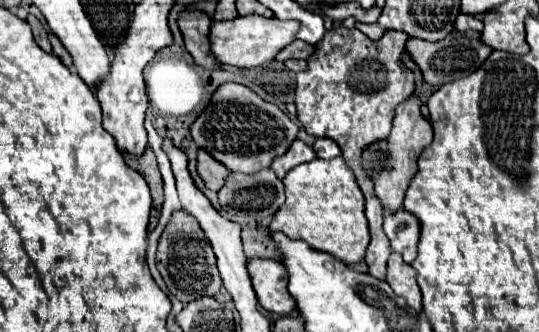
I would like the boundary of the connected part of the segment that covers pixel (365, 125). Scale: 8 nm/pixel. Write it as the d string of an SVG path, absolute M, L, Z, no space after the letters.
M343 25L325 33L323 41L315 45L313 55L307 59L307 69L297 73L295 105L297 117L305 131L315 137L333 139L343 153L345 163L355 173L357 183L365 195L365 215L369 221L371 243L367 247L365 263L369 273L377 279L385 279L387 259L391 255L389 239L383 233L383 207L373 193L373 181L363 185L361 171L361 149L369 143L383 139L391 131L395 107L413 93L415 75L403 67L405 43L409 35L401 31L385 31L379 41L371 41L359 29L347 29Z

